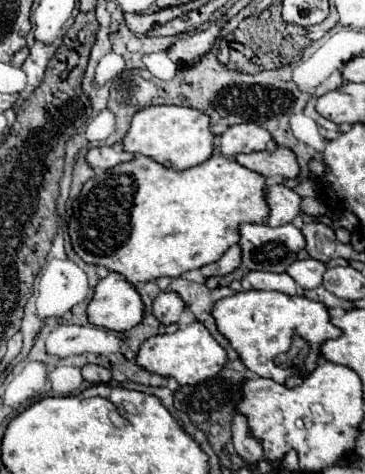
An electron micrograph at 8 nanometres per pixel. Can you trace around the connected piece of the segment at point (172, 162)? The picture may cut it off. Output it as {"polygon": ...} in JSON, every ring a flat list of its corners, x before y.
{"polygon":[[160,105,140,109,132,117,128,133,122,139,122,149,134,155,146,155,174,171,182,171,204,163,212,155,212,139,210,121,198,109]]}

